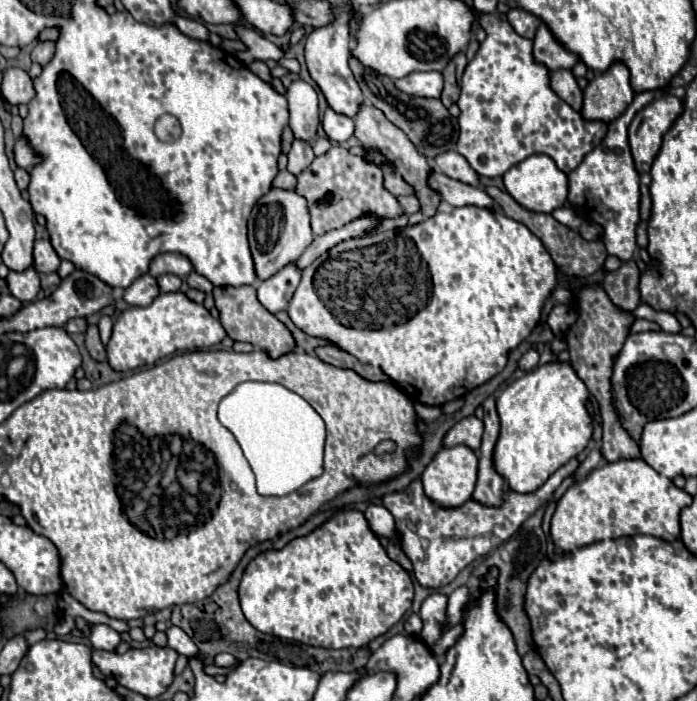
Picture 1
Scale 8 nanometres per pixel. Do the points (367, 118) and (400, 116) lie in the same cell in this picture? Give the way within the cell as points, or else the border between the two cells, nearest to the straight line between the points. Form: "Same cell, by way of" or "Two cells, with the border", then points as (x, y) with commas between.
Two cells, with the border (366, 103), (373, 105), (373, 108), (379, 109), (384, 113), (386, 119), (396, 125), (397, 128), (402, 129), (416, 146), (416, 149), (432, 161)

